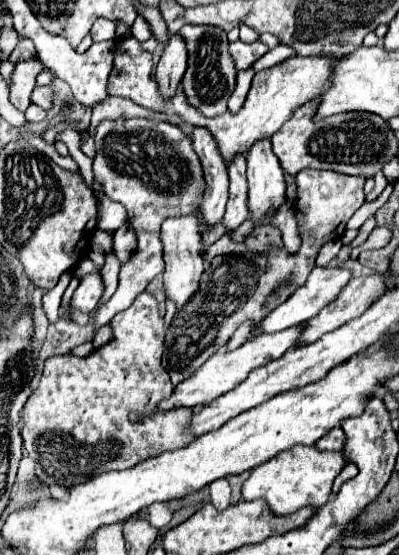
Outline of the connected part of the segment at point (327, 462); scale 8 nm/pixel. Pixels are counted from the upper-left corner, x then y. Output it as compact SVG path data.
M297 446L297 448L285 450L285 452L277 454L273 460L257 466L243 484L243 498L245 500L263 498L277 516L297 512L303 506L321 508L329 500L335 476L347 464L349 464L349 460L345 458L343 452L319 452L315 446L313 448Z

